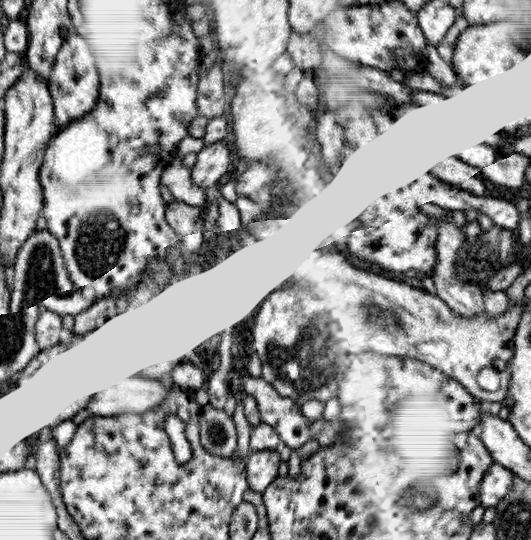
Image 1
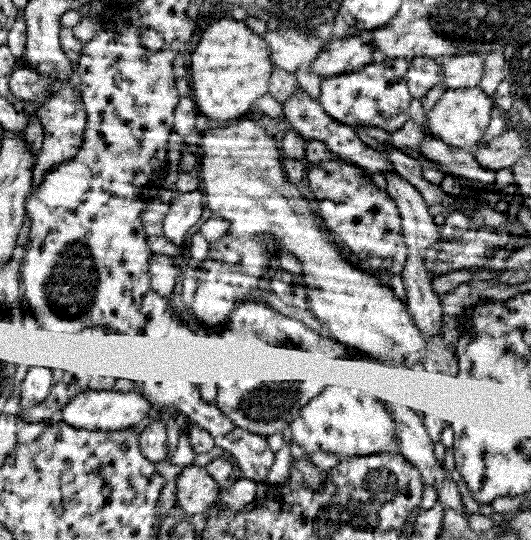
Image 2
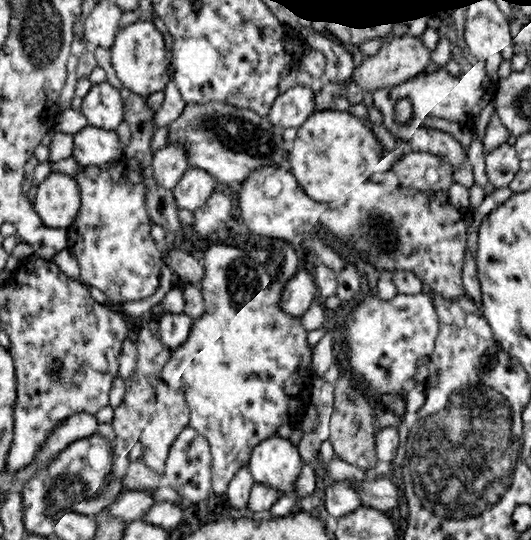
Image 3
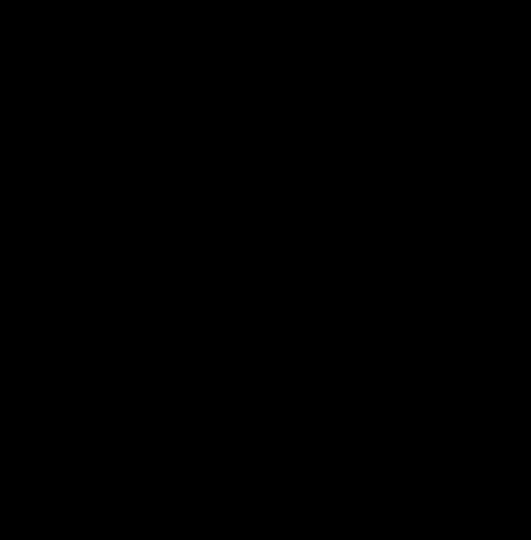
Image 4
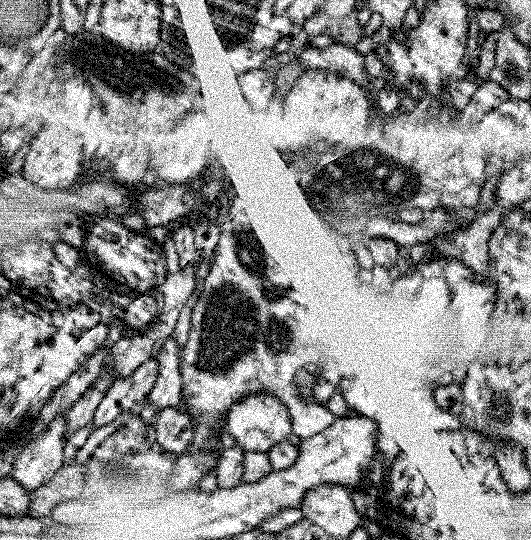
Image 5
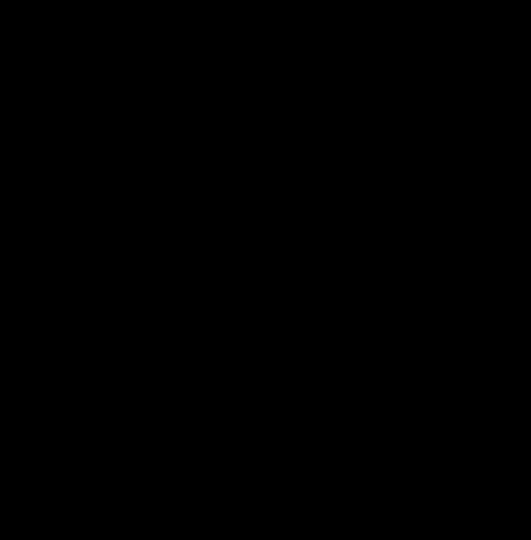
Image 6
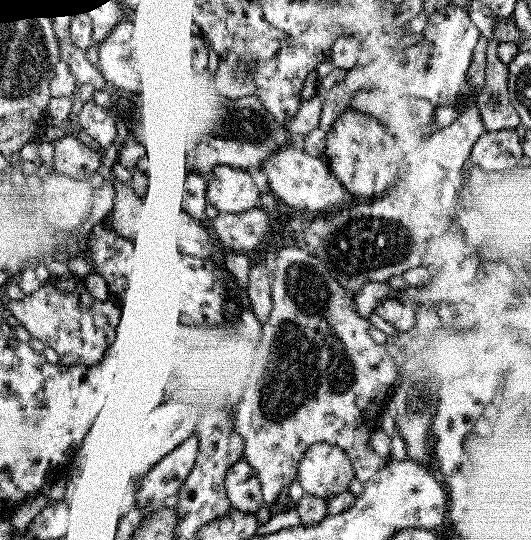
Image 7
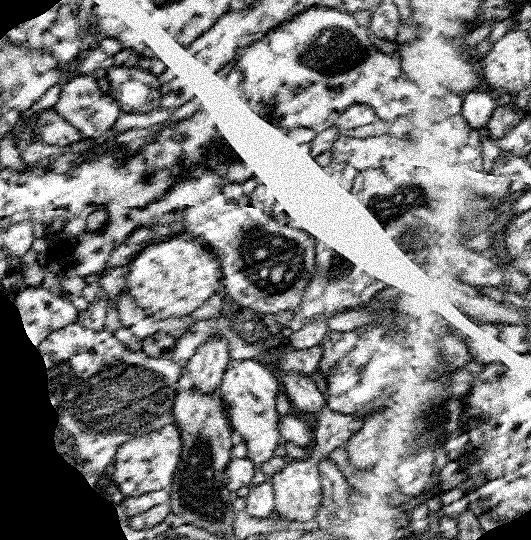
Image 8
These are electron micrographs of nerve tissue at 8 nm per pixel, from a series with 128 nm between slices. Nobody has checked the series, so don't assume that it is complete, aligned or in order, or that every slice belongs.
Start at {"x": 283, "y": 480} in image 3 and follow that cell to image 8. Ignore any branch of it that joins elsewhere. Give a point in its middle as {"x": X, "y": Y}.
{"x": 449, "y": 158}

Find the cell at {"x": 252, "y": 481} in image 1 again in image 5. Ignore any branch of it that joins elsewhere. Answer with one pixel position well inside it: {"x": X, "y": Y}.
{"x": 330, "y": 506}

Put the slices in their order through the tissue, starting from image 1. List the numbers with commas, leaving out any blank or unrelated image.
1, 2, 8, 5, 7, 3

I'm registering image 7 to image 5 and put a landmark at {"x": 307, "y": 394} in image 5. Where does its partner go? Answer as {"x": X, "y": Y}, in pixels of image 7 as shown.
{"x": 367, "y": 436}

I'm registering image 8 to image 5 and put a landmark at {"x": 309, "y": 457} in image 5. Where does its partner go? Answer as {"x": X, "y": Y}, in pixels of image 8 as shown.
{"x": 472, "y": 90}

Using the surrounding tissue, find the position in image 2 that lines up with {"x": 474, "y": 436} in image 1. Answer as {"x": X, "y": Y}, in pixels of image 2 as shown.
{"x": 419, "y": 473}

